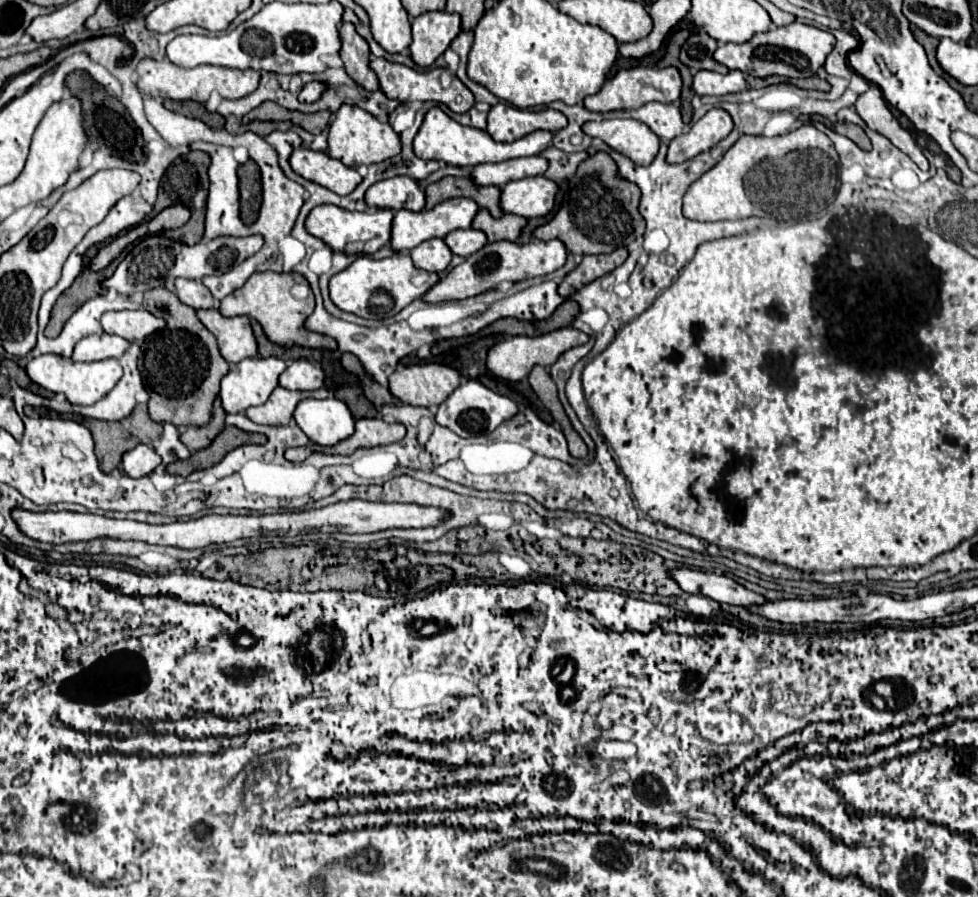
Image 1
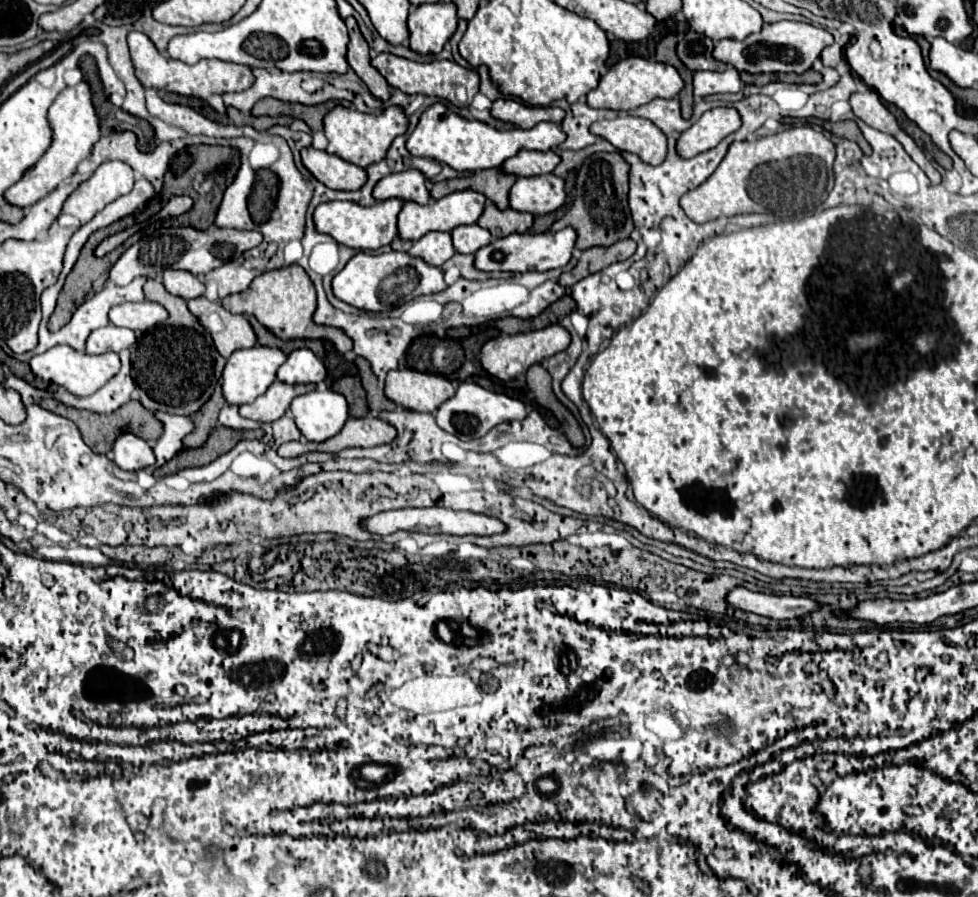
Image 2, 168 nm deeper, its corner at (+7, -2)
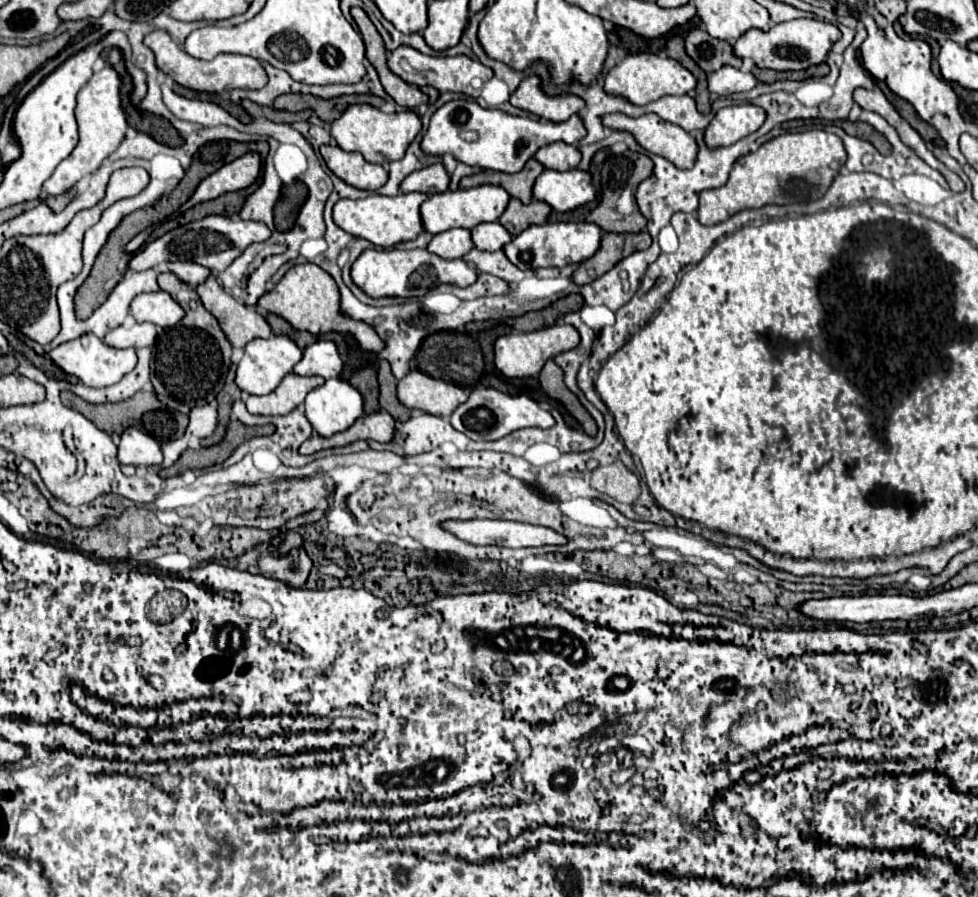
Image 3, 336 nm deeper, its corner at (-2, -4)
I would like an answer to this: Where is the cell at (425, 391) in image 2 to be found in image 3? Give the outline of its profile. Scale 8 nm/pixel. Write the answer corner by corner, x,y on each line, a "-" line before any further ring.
413,370
399,380
397,396
407,408
435,416
449,416
461,402
467,400
467,394
461,386
435,380
419,370

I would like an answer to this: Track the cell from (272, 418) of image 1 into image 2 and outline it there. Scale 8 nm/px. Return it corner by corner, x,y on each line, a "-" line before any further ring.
276,380
254,402
242,404
240,416
250,418
250,420
258,420
258,422
274,422
280,416
284,416
284,412
290,408
292,398
306,394
306,392
312,392
314,388
316,388
314,384
286,384
286,382

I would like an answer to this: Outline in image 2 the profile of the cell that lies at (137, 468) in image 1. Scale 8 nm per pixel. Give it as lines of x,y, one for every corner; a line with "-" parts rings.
124,432
116,438
114,442
114,462
122,468
122,470
130,470
130,472
136,472
136,470
142,470
146,466
152,466
156,460
154,460
154,452
152,448
146,444
146,440
130,434
130,432

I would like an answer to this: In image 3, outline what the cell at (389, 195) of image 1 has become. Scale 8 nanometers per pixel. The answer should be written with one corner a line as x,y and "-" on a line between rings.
433,164
423,170
411,172
401,182
401,192
423,192
423,194
443,194
449,186
449,174
445,172
443,164

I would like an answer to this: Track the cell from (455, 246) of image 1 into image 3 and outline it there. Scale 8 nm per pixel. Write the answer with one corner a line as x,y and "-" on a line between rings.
487,222
471,228
471,238
477,250
495,252
501,250
511,240
511,234
499,222

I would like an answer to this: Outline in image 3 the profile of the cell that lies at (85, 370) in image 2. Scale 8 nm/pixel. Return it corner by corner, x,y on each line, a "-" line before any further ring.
83,334
81,338
75,338
71,342
65,342
57,346
55,350
49,352
49,358
53,360
55,366
59,366
65,374
77,376
85,386
91,388
107,388
117,384
125,374
129,374
135,364
137,364
137,354
135,348
125,348
125,350
115,350
103,344
95,334

